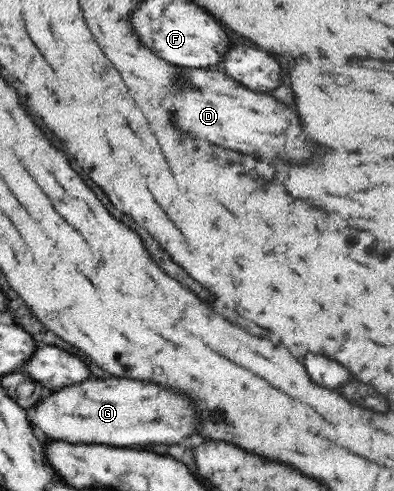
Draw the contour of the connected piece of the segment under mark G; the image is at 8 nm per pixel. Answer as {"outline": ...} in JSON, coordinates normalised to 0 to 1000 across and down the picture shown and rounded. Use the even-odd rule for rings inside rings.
{"outline":[[[239,770],[193,778],[137,796],[119,794],[112,809],[81,827],[69,855],[79,868],[102,874],[114,896],[157,896],[173,904],[256,904],[274,908],[335,908],[335,904],[447,904],[457,892],[477,892],[492,872],[487,823],[421,790],[315,774],[315,770]]]}

